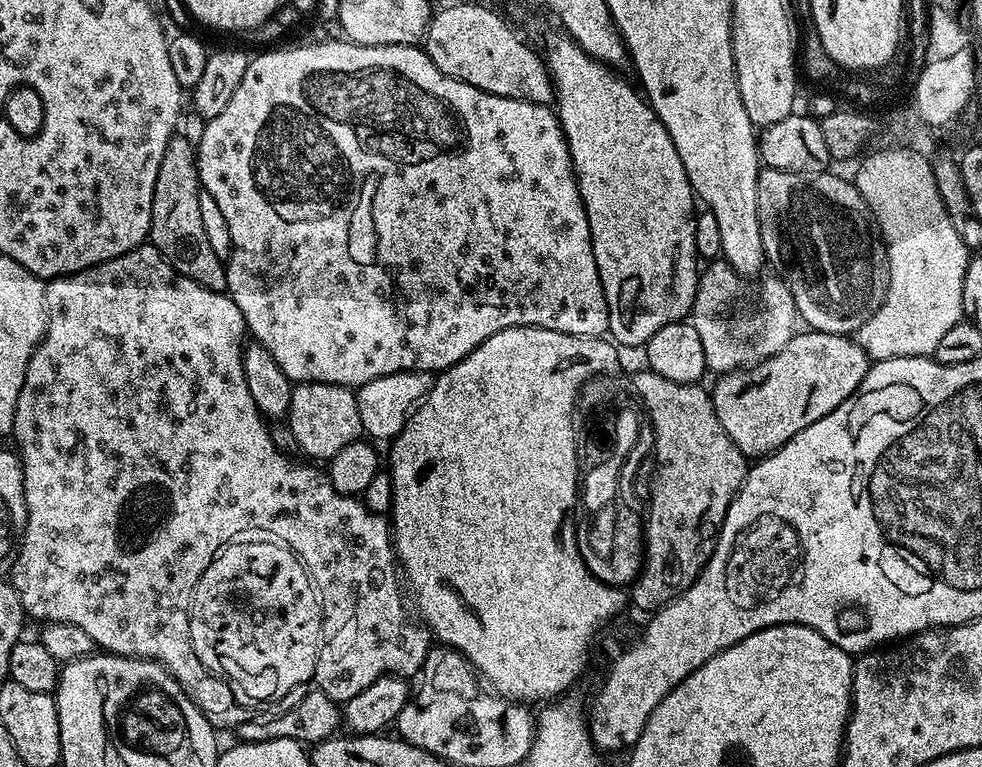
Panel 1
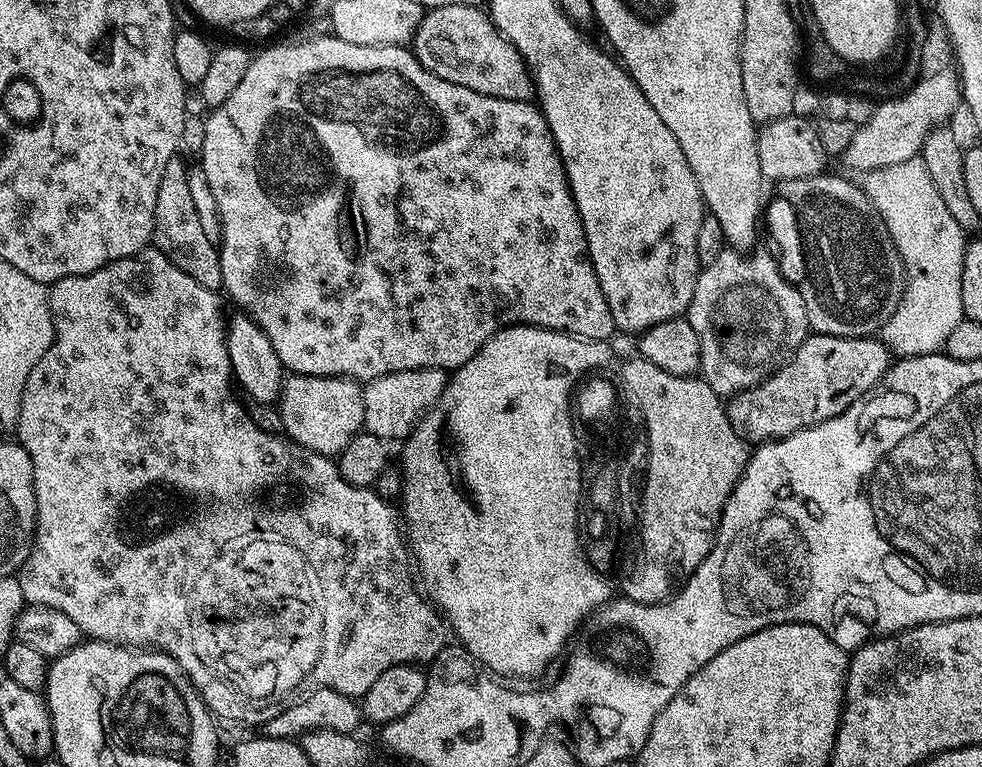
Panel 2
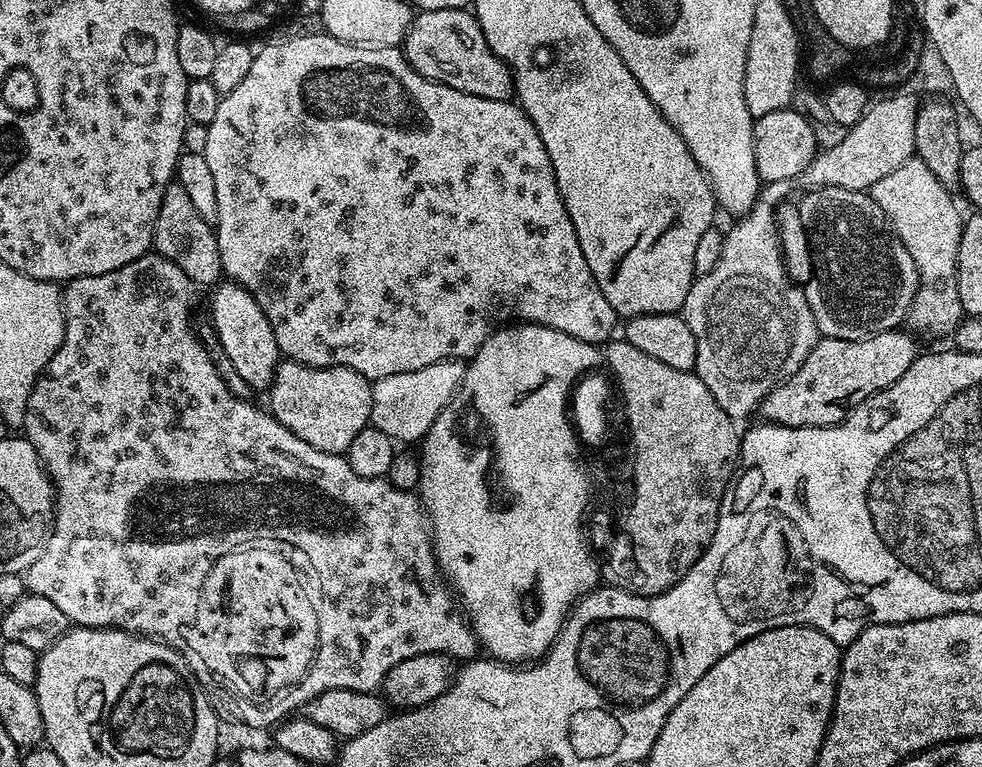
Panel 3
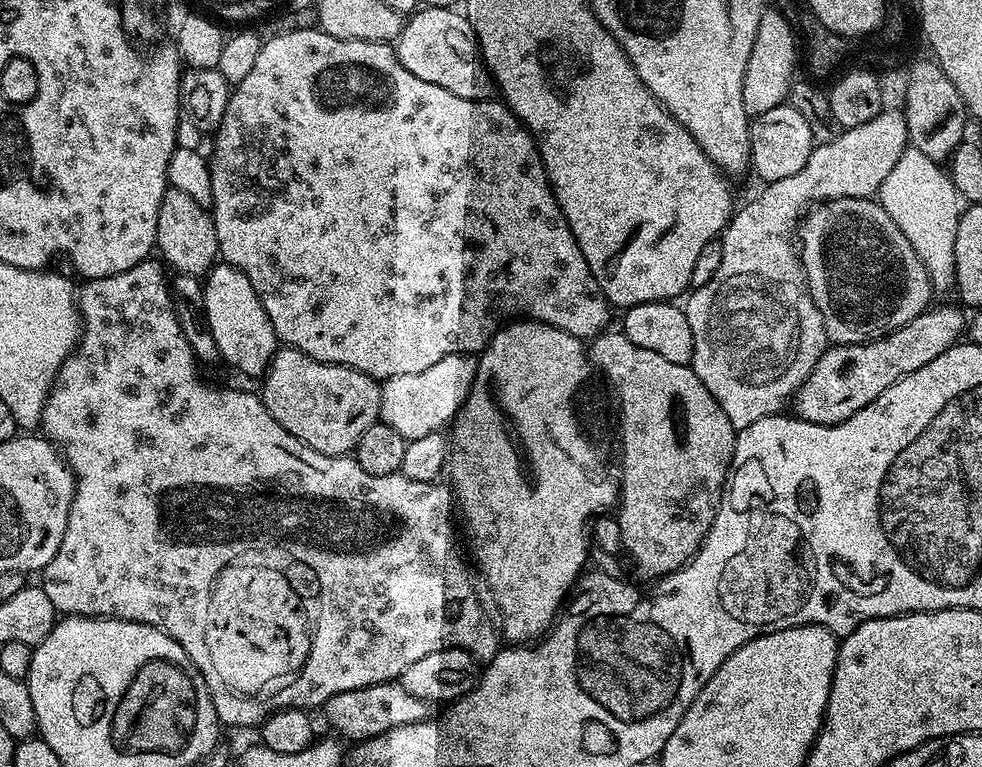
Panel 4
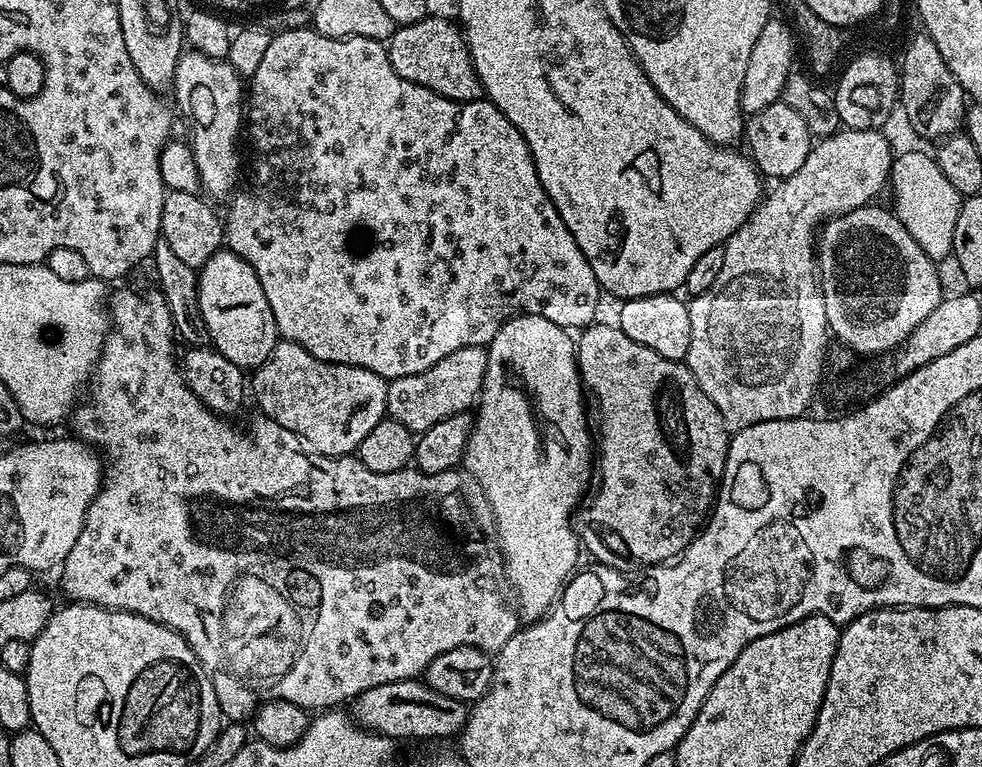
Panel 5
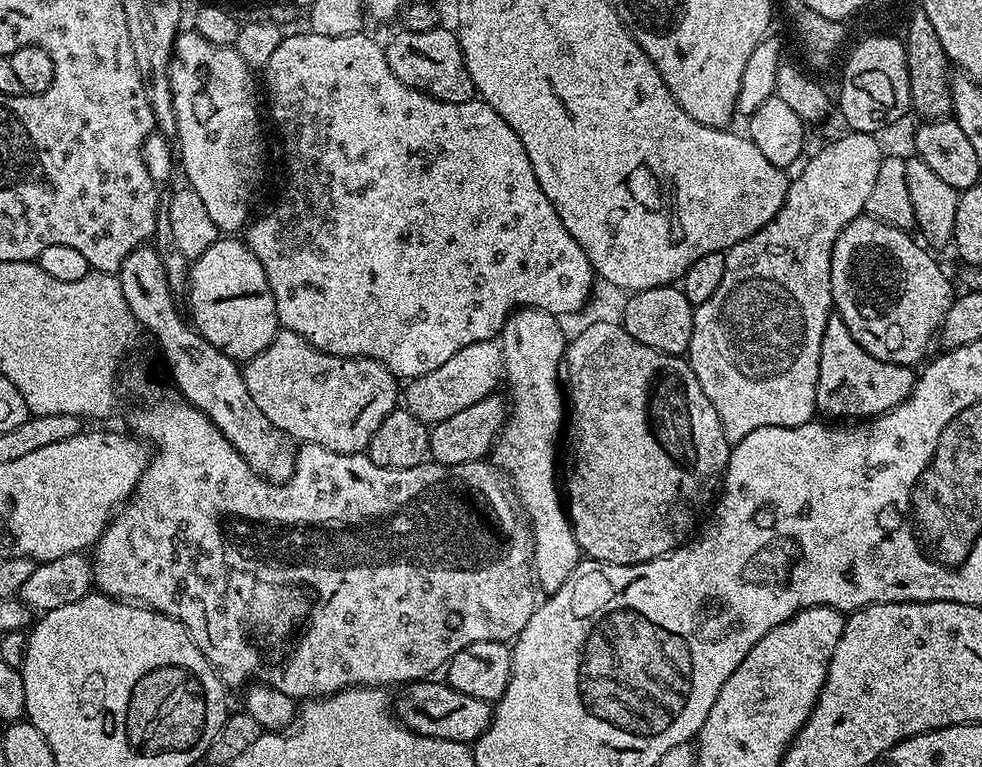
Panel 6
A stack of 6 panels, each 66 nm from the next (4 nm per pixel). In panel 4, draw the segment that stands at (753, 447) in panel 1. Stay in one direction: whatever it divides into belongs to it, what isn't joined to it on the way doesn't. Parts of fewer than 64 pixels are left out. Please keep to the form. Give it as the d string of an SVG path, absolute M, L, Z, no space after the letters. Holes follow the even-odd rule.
M953 304L929 307L918 318L906 322L906 326L877 340L865 344L832 344L825 348L806 382L796 391L795 415L815 424L840 424L859 408L874 402L882 390L906 378L906 374L914 374L926 362L934 362L938 354L953 348L966 332L965 313L960 313L961 309Z

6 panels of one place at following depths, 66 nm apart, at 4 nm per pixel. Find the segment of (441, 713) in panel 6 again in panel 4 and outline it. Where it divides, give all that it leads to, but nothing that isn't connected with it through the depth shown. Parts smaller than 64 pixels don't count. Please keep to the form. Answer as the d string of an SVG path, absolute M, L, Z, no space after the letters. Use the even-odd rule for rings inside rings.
M399 682L362 686L358 690L342 690L342 694L334 694L324 704L322 715L328 724L345 741L359 742L375 736L386 734L386 730L394 730L394 726L406 726L429 719L433 715L433 705L422 698L414 698L414 694L406 694Z

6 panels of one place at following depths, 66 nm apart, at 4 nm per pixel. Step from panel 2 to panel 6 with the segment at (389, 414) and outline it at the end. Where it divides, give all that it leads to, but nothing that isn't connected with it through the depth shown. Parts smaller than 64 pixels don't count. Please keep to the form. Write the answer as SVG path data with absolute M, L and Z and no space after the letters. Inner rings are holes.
M495 341L471 343L444 362L438 370L409 381L402 400L408 412L430 426L491 395L496 390L496 384L499 385L502 375L503 360L499 345Z

